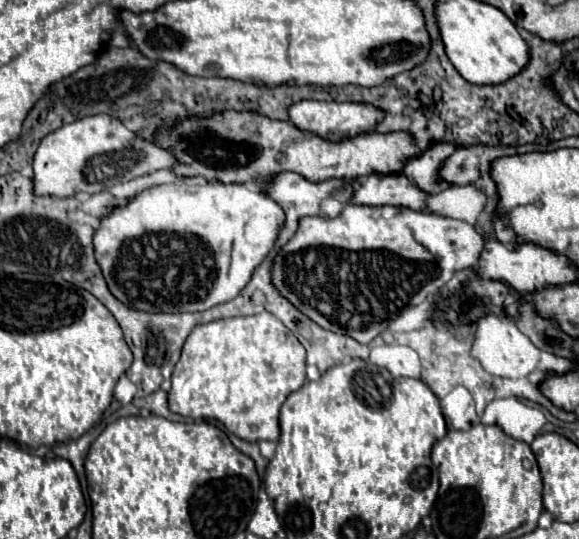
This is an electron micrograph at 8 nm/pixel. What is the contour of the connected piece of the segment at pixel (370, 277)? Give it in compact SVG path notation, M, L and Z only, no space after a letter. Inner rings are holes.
M346 205L340 217L306 217L296 235L282 247L274 259L272 279L278 291L304 315L320 327L350 335L360 343L370 343L376 335L388 329L388 323L406 307L432 297L442 283L454 273L474 269L480 261L486 237L474 225L452 217L442 217L428 211L410 211L408 207L368 207Z

